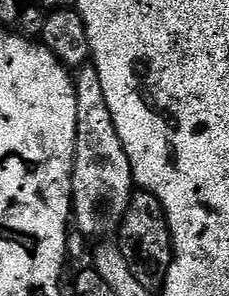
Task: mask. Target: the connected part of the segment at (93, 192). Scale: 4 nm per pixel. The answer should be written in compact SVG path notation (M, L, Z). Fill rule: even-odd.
M92 64L79 67L75 75L77 92L76 152L74 153L72 218L74 226L86 236L115 233L122 223L134 193L131 162L120 143L104 97L99 73Z

